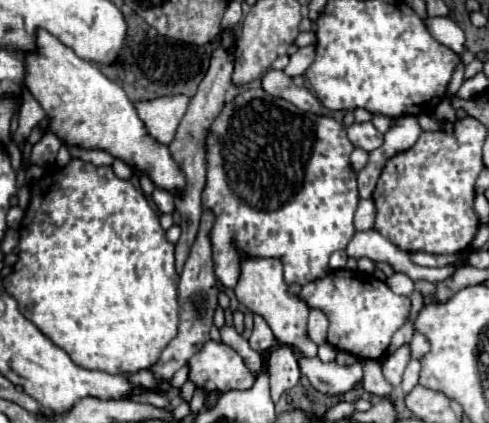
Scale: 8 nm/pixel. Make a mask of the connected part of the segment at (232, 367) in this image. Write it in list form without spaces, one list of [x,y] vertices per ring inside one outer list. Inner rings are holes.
[[[207,340],[203,348],[189,360],[189,380],[195,384],[195,388],[203,390],[205,398],[217,392],[219,396],[229,390],[249,390],[255,384],[255,374],[247,368],[245,360],[227,344]]]

